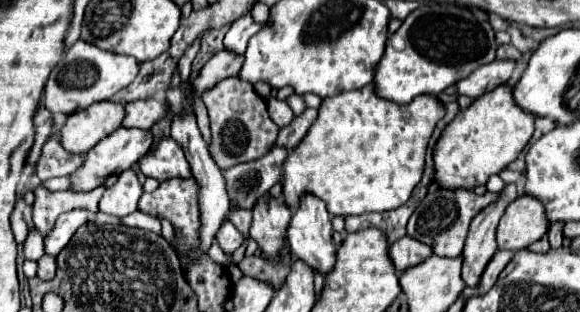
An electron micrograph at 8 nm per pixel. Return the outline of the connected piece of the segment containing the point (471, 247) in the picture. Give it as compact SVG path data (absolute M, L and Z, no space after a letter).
M505 184L505 188L499 192L497 202L491 206L483 208L475 216L469 228L467 244L463 248L463 280L467 286L479 284L479 276L483 274L487 262L491 256L497 252L497 242L495 242L495 230L499 224L499 218L503 216L505 208L517 198L517 186L515 184Z

